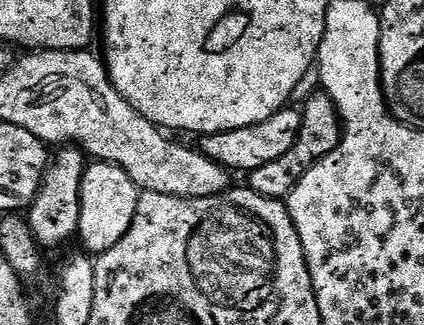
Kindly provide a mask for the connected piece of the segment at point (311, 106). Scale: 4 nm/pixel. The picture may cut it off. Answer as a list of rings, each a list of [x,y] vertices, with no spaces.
[[[320,91],[317,94],[317,97],[310,98],[305,105],[302,105],[304,122],[300,128],[300,137],[294,143],[294,147],[290,147],[290,151],[286,151],[282,159],[274,159],[274,163],[266,163],[266,167],[258,167],[253,173],[247,174],[247,188],[263,197],[287,198],[300,176],[340,142],[342,122],[338,116],[337,106],[335,104],[332,106],[332,101],[328,98],[331,96],[327,92]]]

